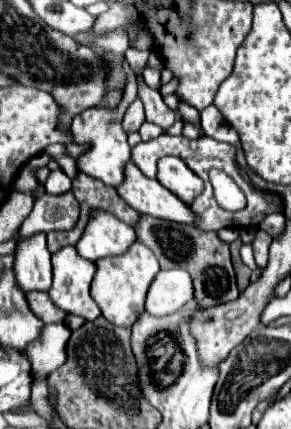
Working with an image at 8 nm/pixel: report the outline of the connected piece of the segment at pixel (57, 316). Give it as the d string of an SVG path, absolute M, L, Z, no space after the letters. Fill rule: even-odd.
M28 292L26 300L28 300L30 310L32 310L42 322L46 322L46 324L48 324L48 322L64 322L66 314L60 312L60 310L56 310L56 308L52 308L52 300L50 300L50 296L48 296L46 292Z

